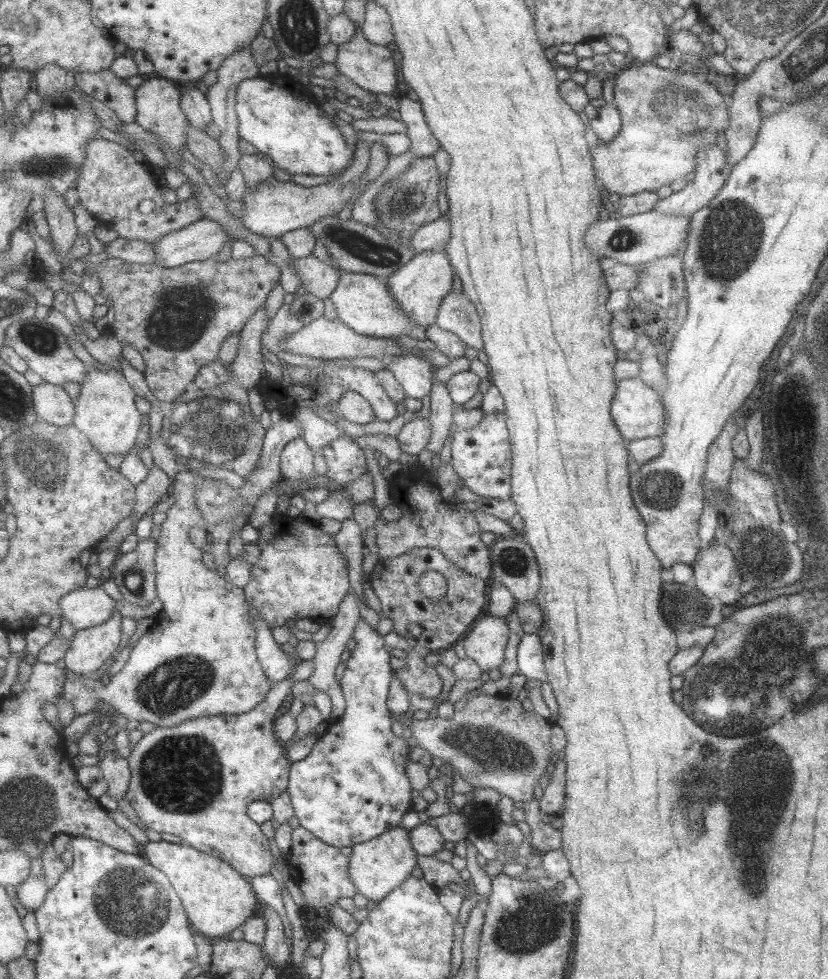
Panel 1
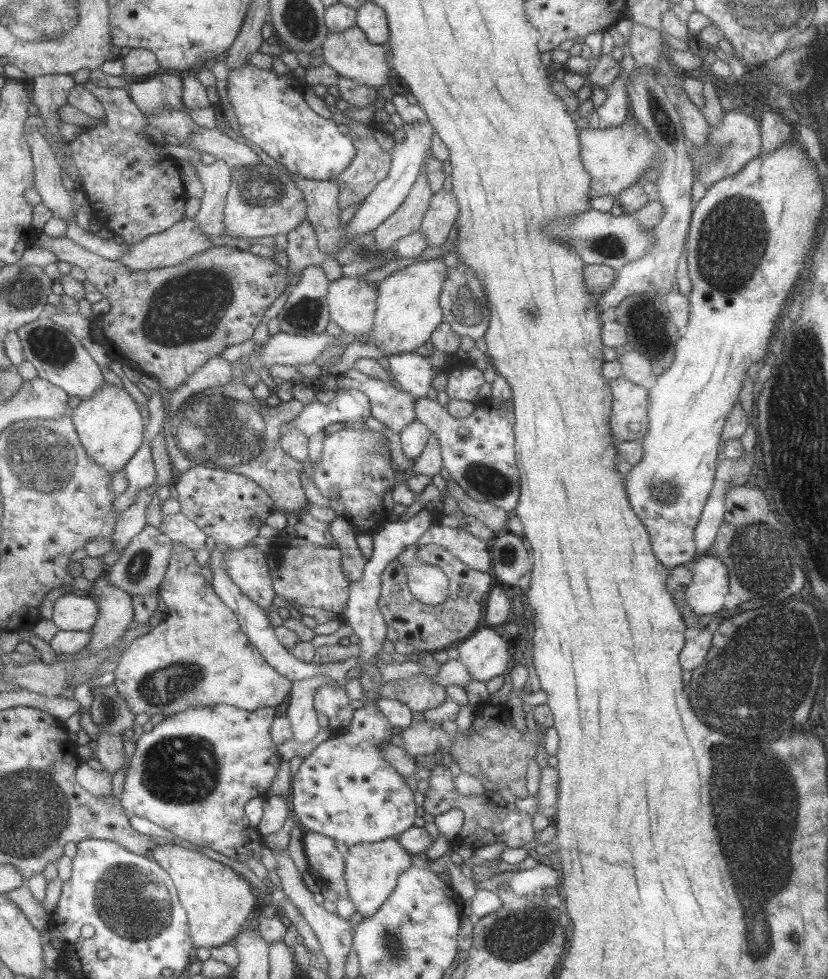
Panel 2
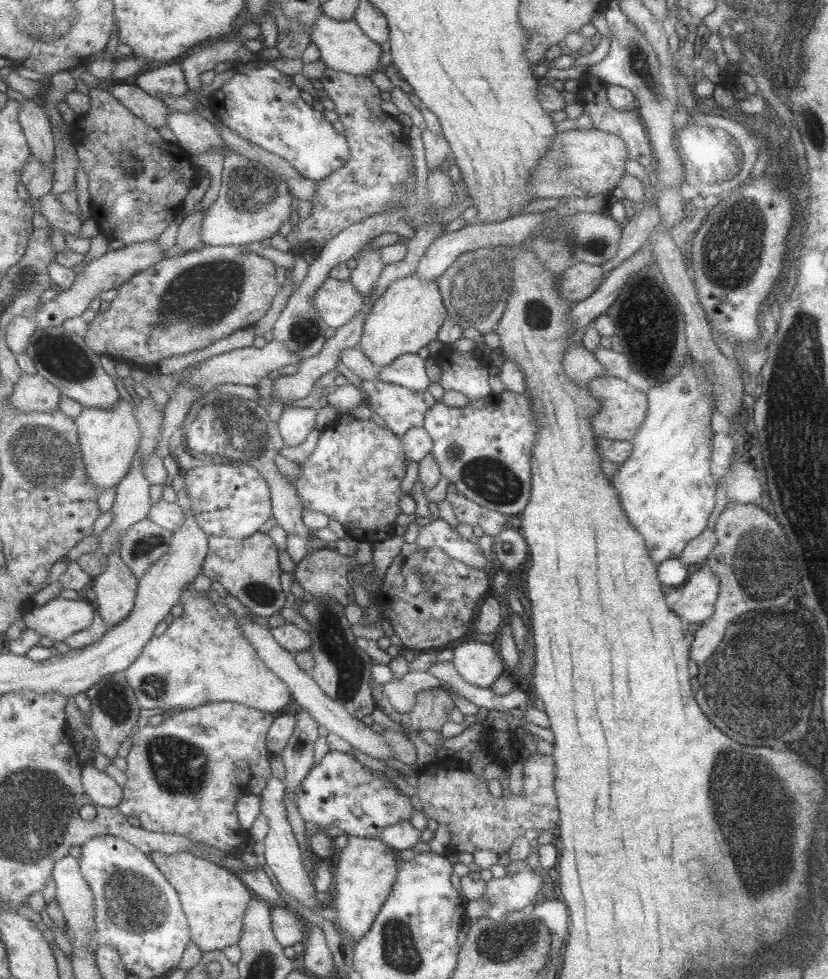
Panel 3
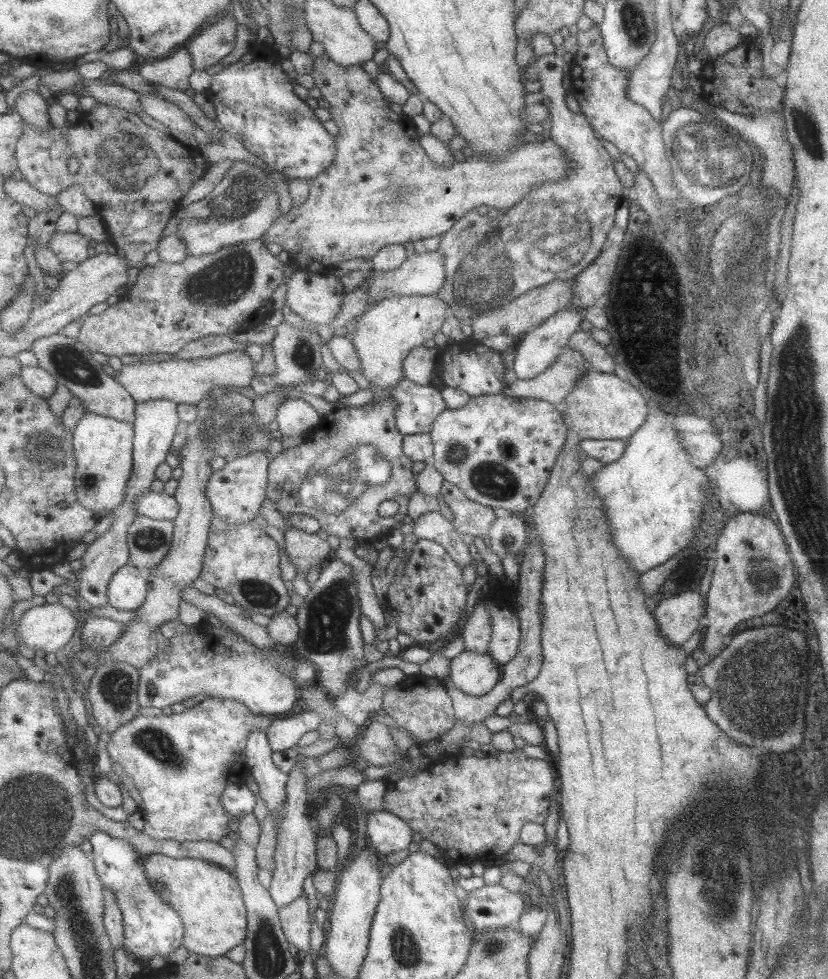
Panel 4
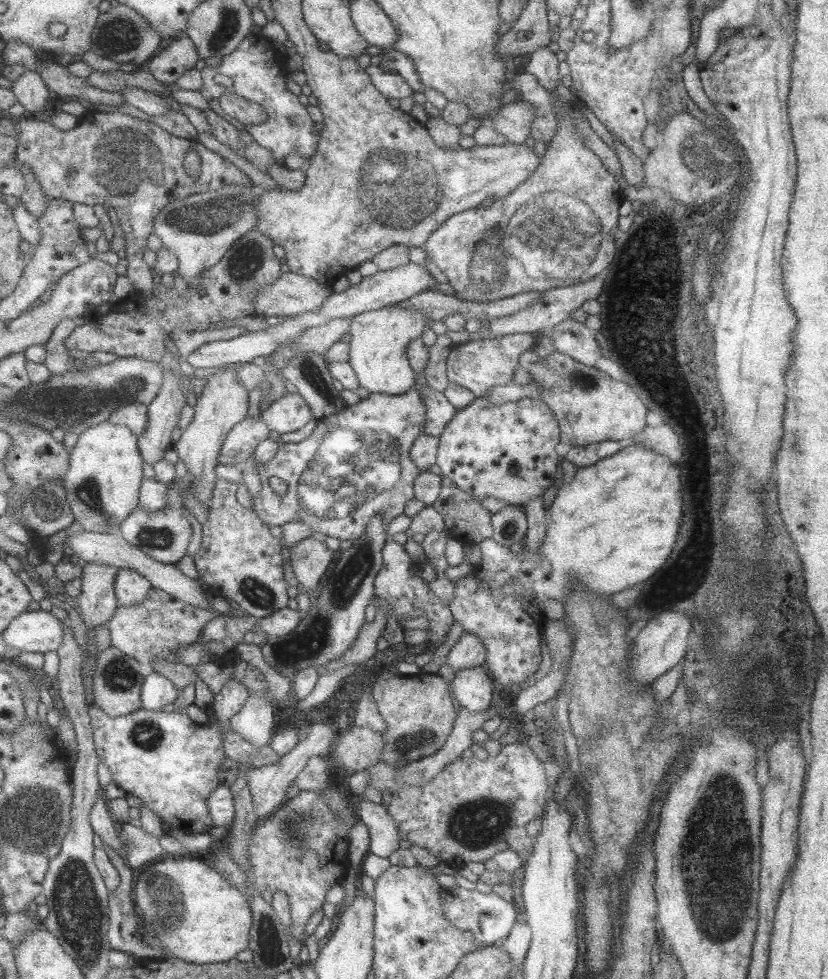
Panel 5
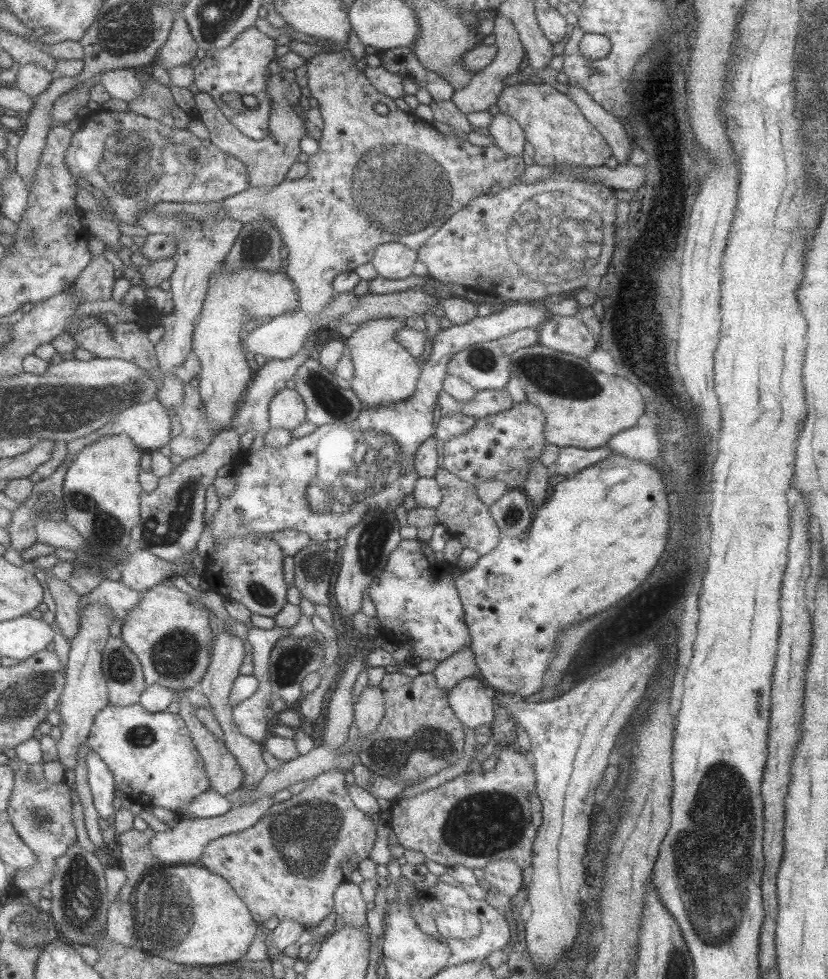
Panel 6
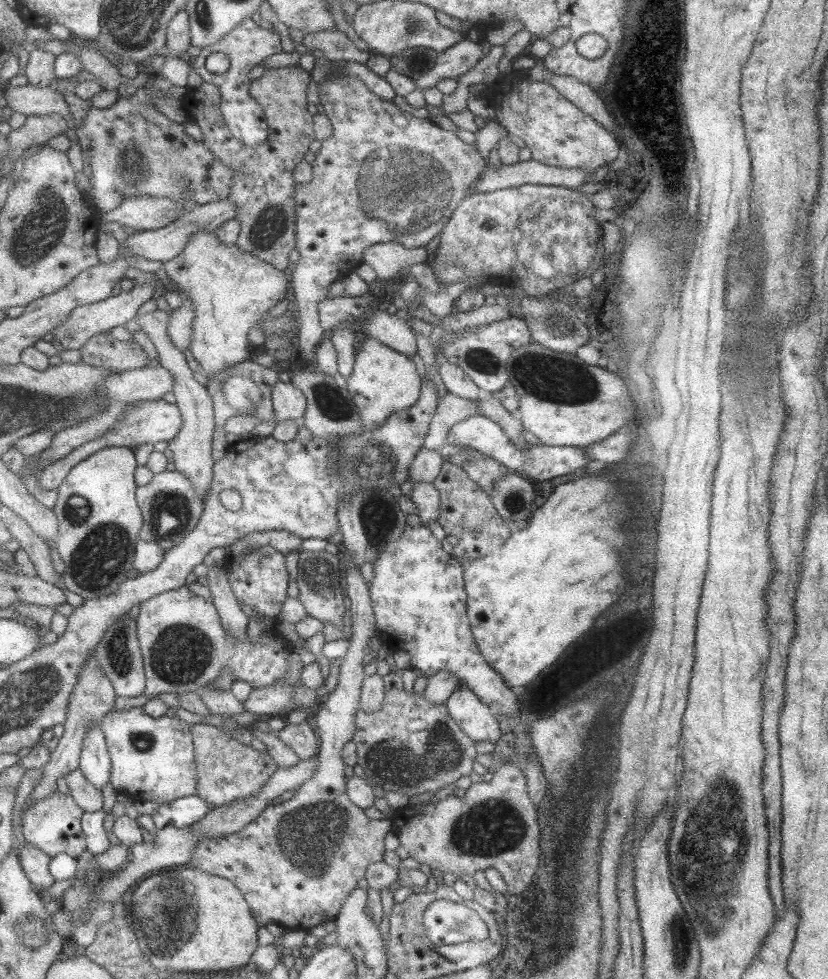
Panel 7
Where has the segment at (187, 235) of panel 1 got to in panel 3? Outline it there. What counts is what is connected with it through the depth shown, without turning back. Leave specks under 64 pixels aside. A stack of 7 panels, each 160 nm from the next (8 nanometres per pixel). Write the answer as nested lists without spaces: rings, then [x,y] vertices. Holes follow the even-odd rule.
[[[157,241],[125,244],[118,250],[106,249],[103,254],[97,256],[97,259],[89,260],[71,288],[56,290],[45,299],[43,307],[34,316],[37,326],[60,327],[66,320],[81,316],[91,306],[91,300],[97,297],[99,292],[118,289],[135,275],[165,259],[165,249]]]

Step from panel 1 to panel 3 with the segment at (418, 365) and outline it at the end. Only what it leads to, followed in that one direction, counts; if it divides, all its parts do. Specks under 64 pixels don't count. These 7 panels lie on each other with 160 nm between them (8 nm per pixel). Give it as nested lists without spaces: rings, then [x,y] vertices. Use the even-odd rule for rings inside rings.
[[[417,353],[396,356],[386,367],[378,368],[377,379],[414,392],[425,391],[432,385],[427,379],[424,361]]]

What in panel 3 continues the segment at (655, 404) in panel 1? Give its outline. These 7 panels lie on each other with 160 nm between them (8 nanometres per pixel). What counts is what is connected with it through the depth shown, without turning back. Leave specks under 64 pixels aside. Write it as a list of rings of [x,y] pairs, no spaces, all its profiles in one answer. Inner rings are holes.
[[[603,374],[588,381],[587,392],[597,400],[599,412],[591,417],[592,431],[601,438],[629,441],[644,422],[647,410],[646,394],[627,385],[624,379]]]

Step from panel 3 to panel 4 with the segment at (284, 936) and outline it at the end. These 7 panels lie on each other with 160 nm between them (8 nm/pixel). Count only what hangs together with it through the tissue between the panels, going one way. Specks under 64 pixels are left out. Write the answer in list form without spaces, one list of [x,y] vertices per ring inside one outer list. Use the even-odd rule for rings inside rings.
[[[303,894],[287,906],[278,908],[279,925],[285,941],[297,950],[309,952],[309,915],[307,898]]]

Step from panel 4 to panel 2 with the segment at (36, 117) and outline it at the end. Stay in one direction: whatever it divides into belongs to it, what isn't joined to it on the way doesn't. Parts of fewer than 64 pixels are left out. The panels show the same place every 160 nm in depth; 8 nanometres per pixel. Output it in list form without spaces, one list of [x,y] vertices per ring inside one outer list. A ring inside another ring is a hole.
[[[31,126],[28,137],[36,166],[35,185],[41,193],[42,204],[53,212],[53,216],[69,224],[70,220],[77,218],[77,207],[71,197],[73,192],[63,186],[63,173],[55,151],[38,128]]]

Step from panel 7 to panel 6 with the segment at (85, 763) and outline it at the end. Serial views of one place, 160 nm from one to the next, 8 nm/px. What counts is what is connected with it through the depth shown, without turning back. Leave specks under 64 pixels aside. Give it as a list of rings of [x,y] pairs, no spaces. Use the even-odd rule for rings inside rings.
[[[89,748],[85,762],[94,806],[100,818],[112,821],[116,813],[113,800],[117,798],[114,772],[111,772],[109,766],[102,761],[101,755],[92,748]]]

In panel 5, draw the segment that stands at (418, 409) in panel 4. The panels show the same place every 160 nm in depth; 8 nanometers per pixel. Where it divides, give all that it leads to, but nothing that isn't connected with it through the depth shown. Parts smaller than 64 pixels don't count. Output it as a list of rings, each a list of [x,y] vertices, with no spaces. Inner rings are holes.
[[[415,383],[413,390],[419,393],[425,405],[423,434],[439,438],[447,422],[456,415],[458,410],[445,399],[442,392],[433,390],[428,385]]]

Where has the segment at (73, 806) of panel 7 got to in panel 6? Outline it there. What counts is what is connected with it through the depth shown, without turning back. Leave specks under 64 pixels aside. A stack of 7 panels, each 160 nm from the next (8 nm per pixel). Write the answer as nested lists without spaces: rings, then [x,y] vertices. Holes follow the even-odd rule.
[[[18,756],[9,759],[7,763],[15,771],[15,786],[4,817],[14,824],[19,836],[37,855],[37,866],[33,870],[13,872],[14,885],[25,893],[35,888],[49,887],[56,873],[58,858],[66,855],[77,842],[77,830],[73,824],[73,800],[66,777],[58,783],[50,782],[44,777],[36,781],[28,777],[31,774],[31,763]]]

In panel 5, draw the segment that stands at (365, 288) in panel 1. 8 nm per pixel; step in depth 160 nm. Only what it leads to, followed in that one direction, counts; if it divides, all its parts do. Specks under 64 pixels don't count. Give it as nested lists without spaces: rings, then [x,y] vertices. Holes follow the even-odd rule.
[[[288,271],[254,298],[254,312],[262,316],[295,316],[313,312],[332,293],[332,287]]]

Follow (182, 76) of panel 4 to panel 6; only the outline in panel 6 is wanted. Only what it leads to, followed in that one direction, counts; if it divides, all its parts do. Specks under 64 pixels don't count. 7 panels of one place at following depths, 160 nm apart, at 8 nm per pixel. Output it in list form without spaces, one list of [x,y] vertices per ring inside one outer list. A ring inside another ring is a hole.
[[[179,16],[174,22],[169,41],[160,51],[159,59],[155,60],[155,64],[170,72],[178,66],[189,64],[196,57],[197,48],[190,24],[185,16]]]

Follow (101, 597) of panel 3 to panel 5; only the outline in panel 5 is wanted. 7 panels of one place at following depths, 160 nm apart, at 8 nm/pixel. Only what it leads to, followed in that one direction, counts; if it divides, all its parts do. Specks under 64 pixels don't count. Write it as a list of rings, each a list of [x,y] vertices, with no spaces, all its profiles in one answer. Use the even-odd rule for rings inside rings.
[[[120,569],[116,578],[116,591],[122,606],[143,604],[150,590],[152,582],[135,569]]]

